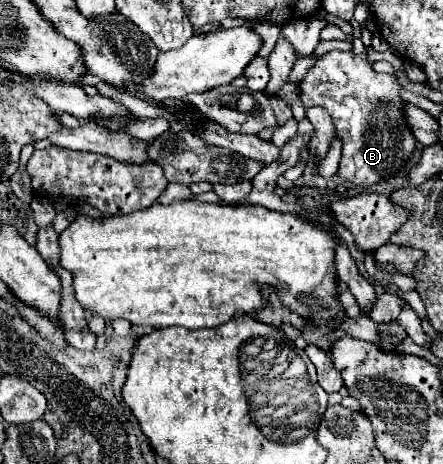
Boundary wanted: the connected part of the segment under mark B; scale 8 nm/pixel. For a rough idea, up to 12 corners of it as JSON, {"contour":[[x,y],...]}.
{"contour":[[332,50],[298,84],[342,140],[338,174],[392,178],[418,142],[392,74]]}

